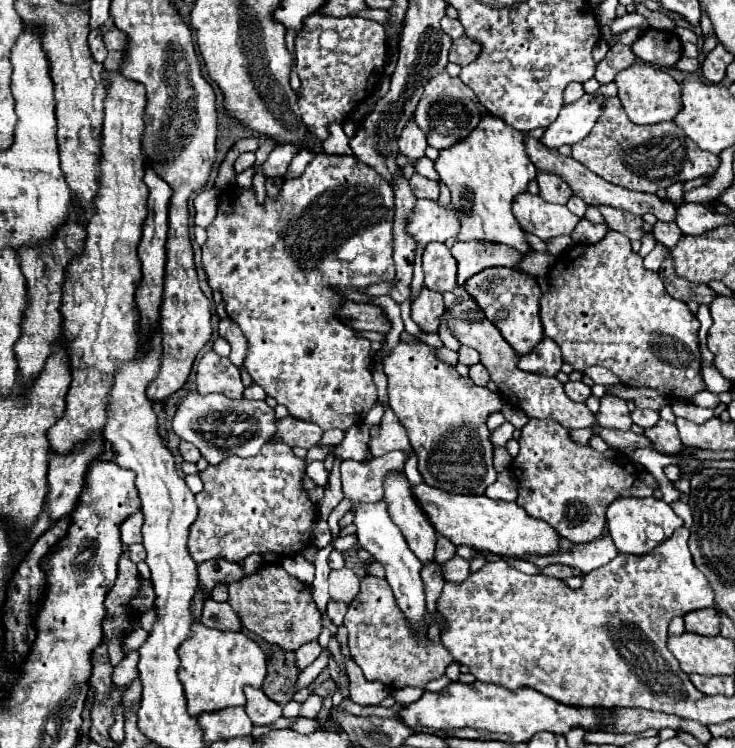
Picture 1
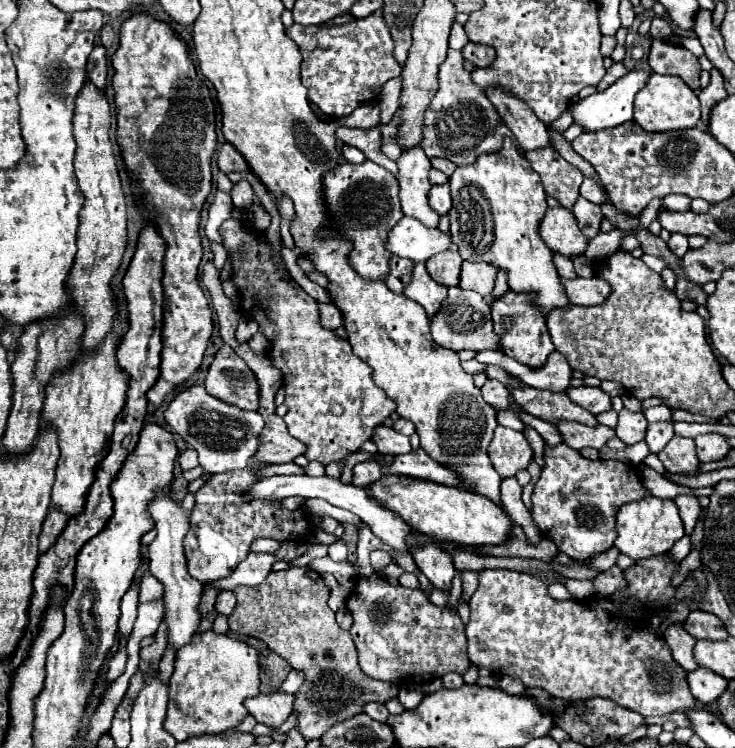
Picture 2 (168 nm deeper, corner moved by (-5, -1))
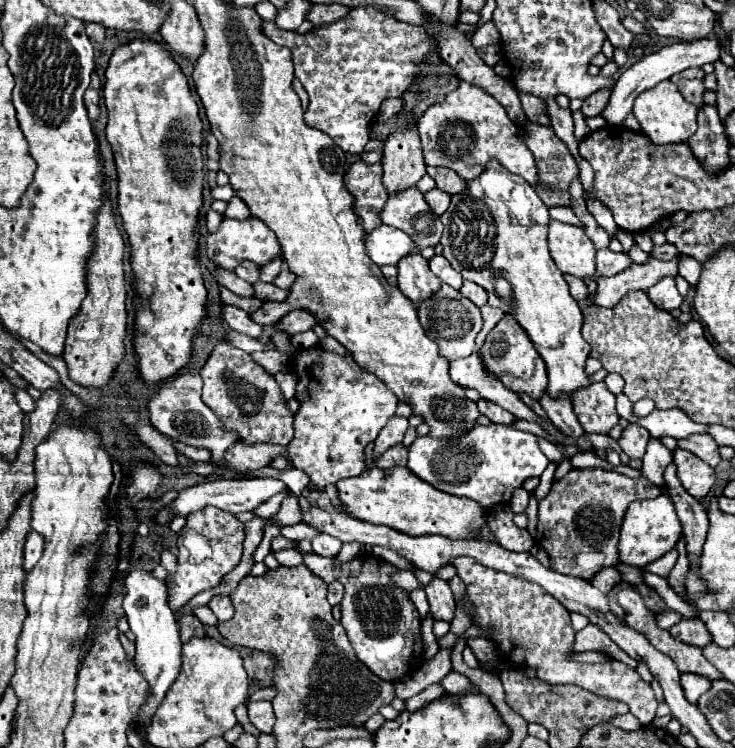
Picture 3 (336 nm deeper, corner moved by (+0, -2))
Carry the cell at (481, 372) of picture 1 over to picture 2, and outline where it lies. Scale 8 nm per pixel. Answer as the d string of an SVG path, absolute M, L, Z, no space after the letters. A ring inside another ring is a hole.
M488 379L482 387L482 397L486 403L496 407L496 411L506 411L510 405L510 391L496 379Z

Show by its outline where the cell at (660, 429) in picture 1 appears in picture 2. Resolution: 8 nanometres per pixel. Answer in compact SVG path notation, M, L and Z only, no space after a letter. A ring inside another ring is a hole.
M674 435L674 439L660 451L658 459L666 467L668 473L678 473L678 475L698 475L700 461L696 457L696 445L694 439L684 439Z

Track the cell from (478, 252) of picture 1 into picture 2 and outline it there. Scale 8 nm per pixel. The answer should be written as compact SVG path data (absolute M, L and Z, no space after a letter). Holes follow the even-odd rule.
M464 261L464 265L462 265L462 281L460 281L462 289L478 291L480 295L486 297L486 295L492 293L494 281L496 281L496 267L490 267L488 263Z

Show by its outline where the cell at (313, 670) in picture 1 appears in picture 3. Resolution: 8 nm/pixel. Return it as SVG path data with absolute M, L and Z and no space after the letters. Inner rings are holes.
M259 700L259 702L249 702L247 704L249 710L249 720L251 724L259 730L259 732L271 732L273 724L275 724L275 714L273 714L273 706L267 700Z

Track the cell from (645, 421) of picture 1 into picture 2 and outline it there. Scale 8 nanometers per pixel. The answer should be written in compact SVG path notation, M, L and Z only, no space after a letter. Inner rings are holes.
M650 423L648 425L648 431L646 431L646 443L650 447L650 453L658 455L666 443L674 437L674 429L672 429L672 423Z

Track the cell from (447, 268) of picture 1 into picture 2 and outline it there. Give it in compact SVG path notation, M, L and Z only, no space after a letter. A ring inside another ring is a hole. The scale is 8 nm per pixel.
M444 251L426 261L426 269L432 279L442 283L444 287L456 287L460 283L460 265L462 257L458 255L458 251Z

